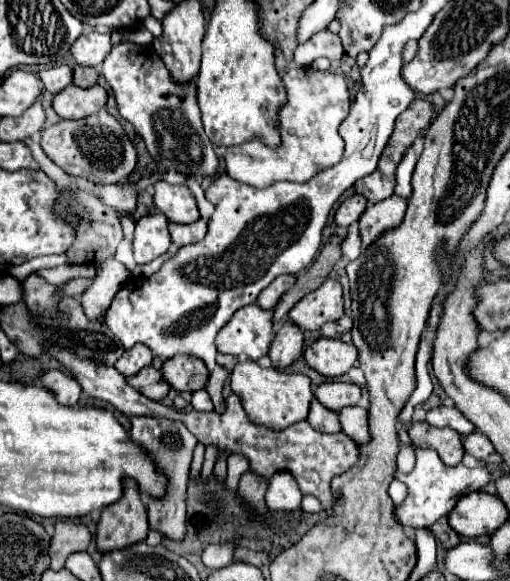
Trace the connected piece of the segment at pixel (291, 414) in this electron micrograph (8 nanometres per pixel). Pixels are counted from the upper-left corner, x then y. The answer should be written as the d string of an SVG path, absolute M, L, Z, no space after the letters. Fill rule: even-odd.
M252 360L238 362L230 374L230 386L232 392L242 400L244 410L248 412L250 420L254 424L266 424L268 428L282 430L292 426L294 422L306 420L310 400L314 398L310 390L310 378L304 374L288 374L280 372L276 368L262 368Z

